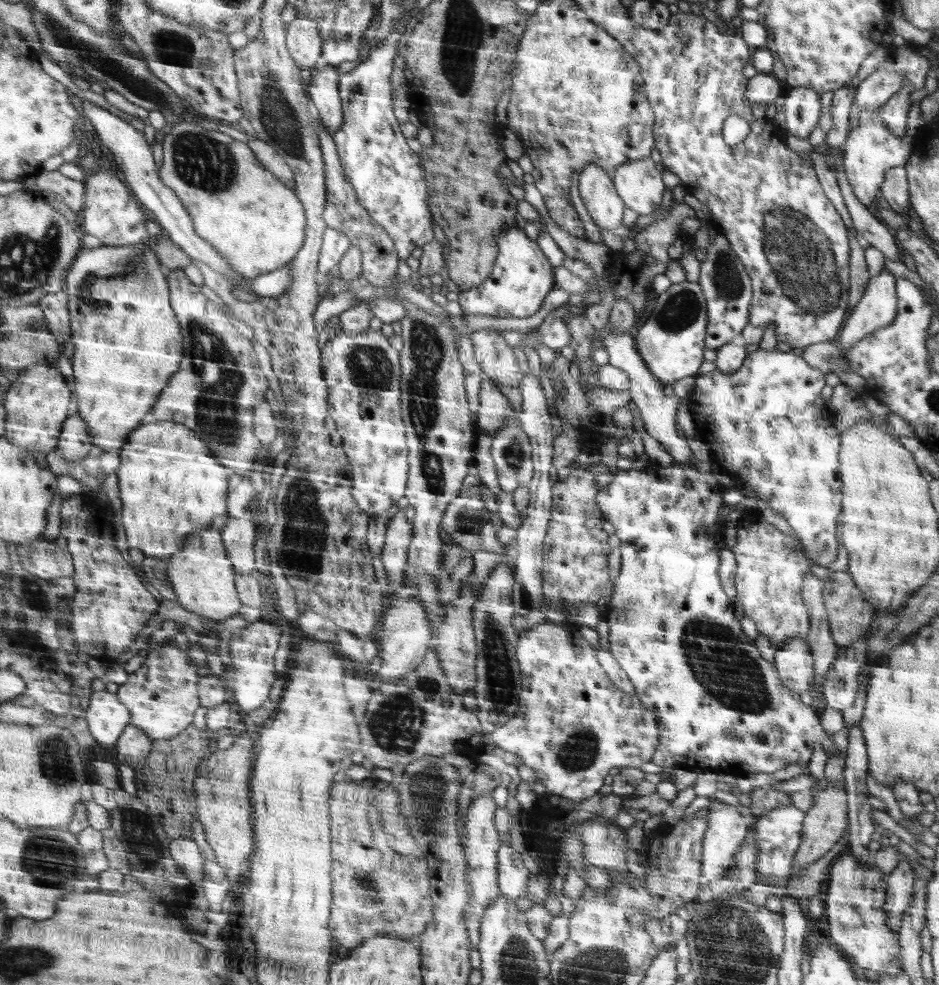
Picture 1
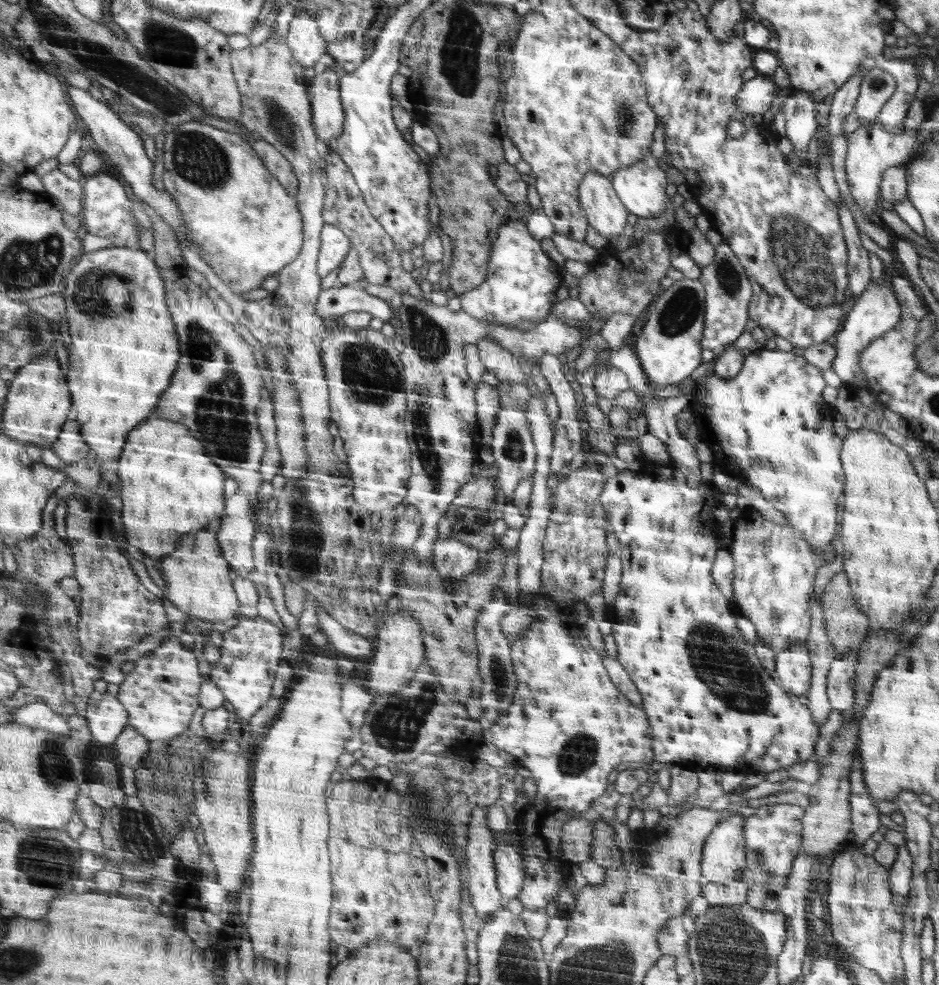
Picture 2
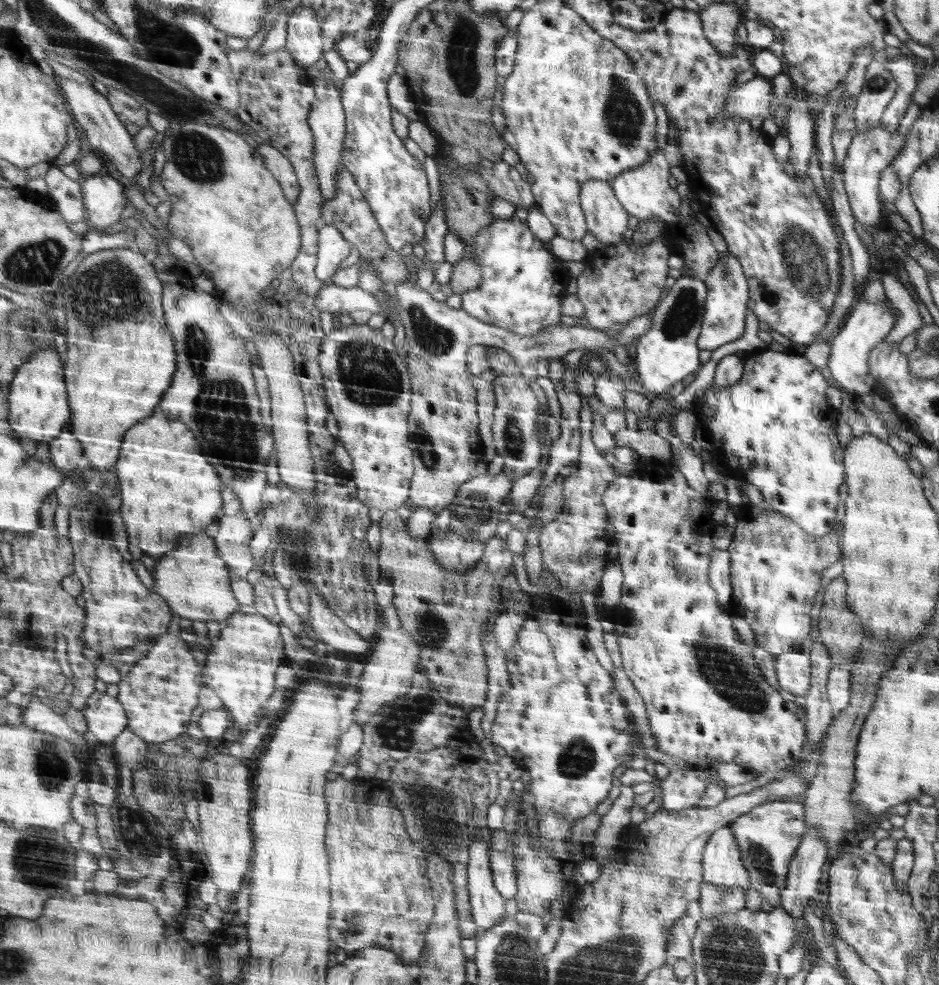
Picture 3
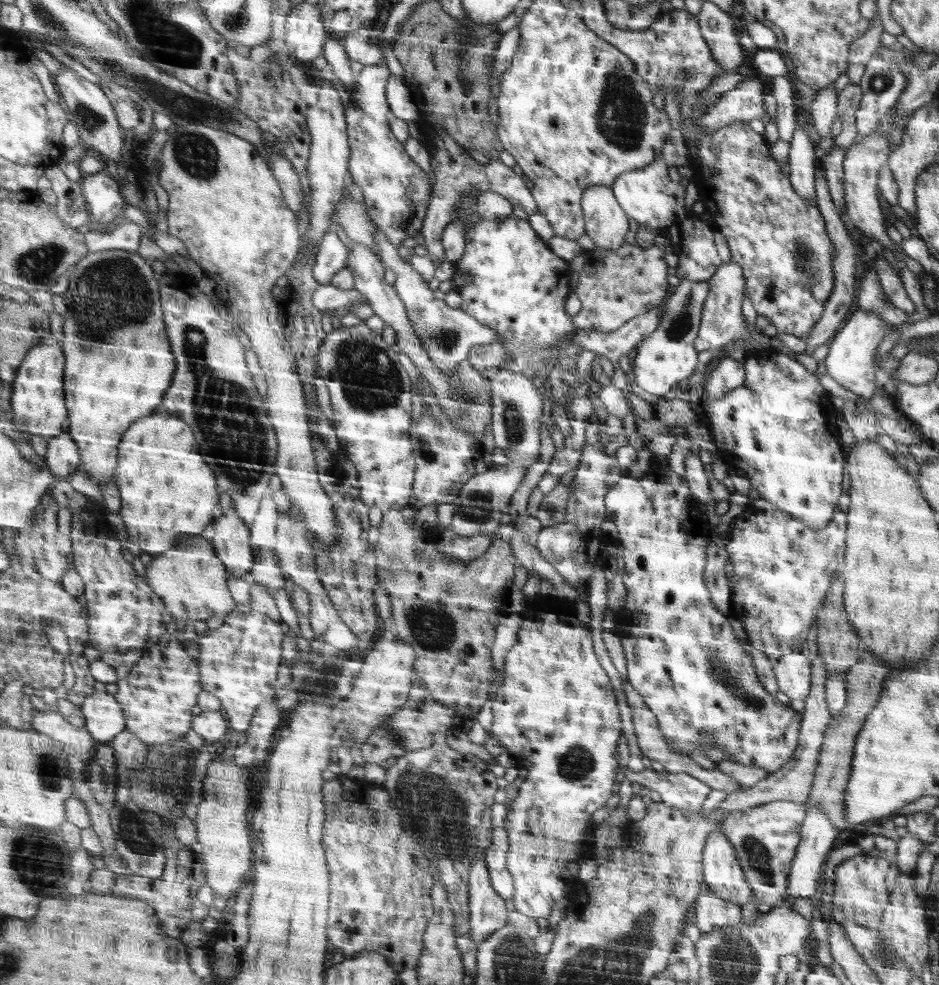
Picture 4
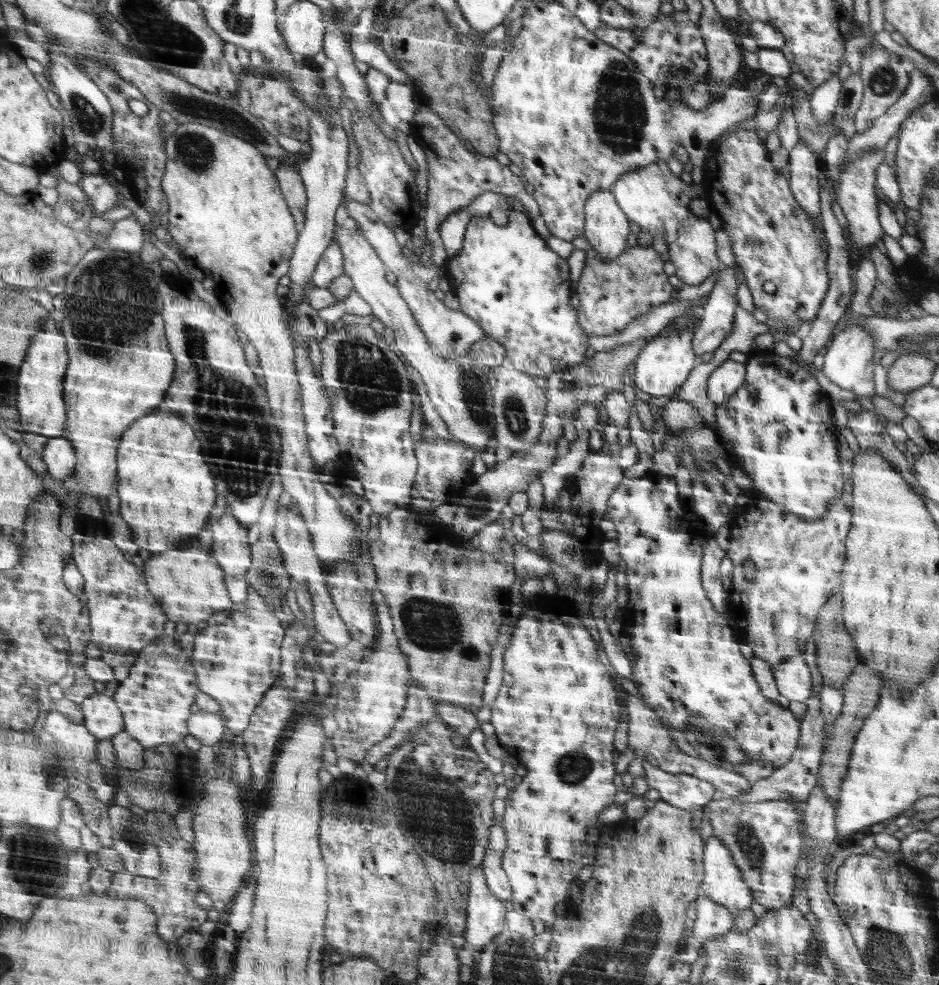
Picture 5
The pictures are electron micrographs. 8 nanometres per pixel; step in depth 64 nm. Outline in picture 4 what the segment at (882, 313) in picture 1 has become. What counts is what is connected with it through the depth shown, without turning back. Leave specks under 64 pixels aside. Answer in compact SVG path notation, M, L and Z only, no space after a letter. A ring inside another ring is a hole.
M853 308L851 314L845 318L843 326L837 330L837 334L827 342L829 352L825 358L825 374L833 378L839 386L845 390L851 390L859 398L867 398L875 394L875 368L873 368L873 354L877 354L879 342L887 334L891 324L883 322L873 312L865 312L863 308Z

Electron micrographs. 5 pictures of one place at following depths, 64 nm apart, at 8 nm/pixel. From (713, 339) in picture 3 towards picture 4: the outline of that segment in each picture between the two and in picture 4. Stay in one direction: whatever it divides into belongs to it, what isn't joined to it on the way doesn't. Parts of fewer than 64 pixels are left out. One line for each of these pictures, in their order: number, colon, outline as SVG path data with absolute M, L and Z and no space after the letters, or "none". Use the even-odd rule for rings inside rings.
4: M725 262L721 264L713 276L709 280L705 280L711 284L709 290L709 298L705 298L705 306L703 306L703 314L701 314L701 326L699 326L699 336L695 340L695 348L697 352L711 352L717 348L723 348L725 344L729 344L731 340L753 340L759 342L763 346L763 350L769 350L769 338L761 336L757 330L749 332L749 328L743 322L743 298L745 298L745 278L743 278L743 270L737 262Z

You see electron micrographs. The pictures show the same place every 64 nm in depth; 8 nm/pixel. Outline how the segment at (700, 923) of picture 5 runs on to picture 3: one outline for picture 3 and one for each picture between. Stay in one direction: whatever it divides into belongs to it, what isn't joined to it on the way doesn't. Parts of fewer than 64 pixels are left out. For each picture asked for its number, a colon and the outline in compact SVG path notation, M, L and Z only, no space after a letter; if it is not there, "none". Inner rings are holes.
3: M705 884L701 886L701 918L715 918L723 912L739 912L745 908L745 890L741 886L715 886Z
4: M703 888L695 902L695 926L699 932L713 930L715 926L725 924L737 924L741 920L741 904L723 900L719 894L713 894L715 890Z

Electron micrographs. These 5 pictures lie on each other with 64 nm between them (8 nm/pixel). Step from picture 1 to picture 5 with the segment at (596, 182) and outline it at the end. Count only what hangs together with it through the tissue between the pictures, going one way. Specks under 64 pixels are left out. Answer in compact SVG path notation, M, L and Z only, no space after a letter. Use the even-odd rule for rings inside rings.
M597 190L585 200L585 232L583 236L591 244L599 258L617 258L625 246L627 220L625 212L617 206L615 194L609 190Z

